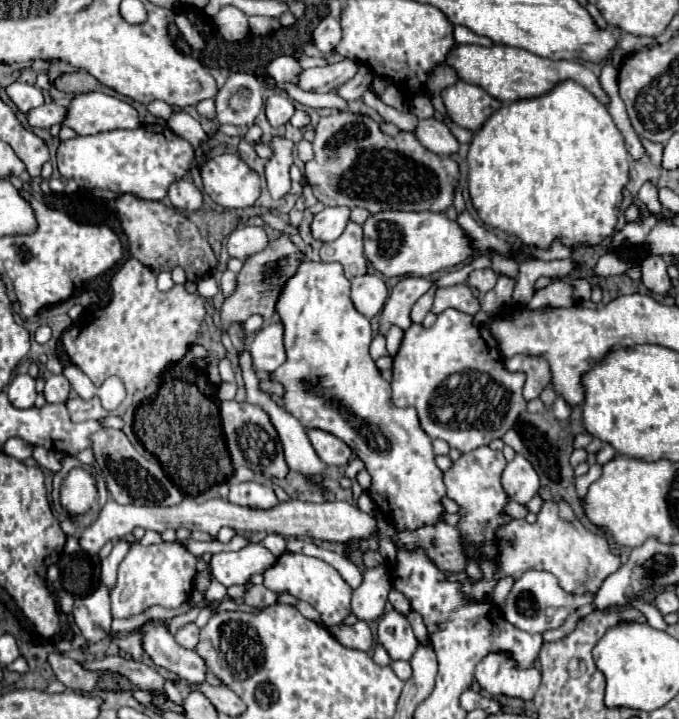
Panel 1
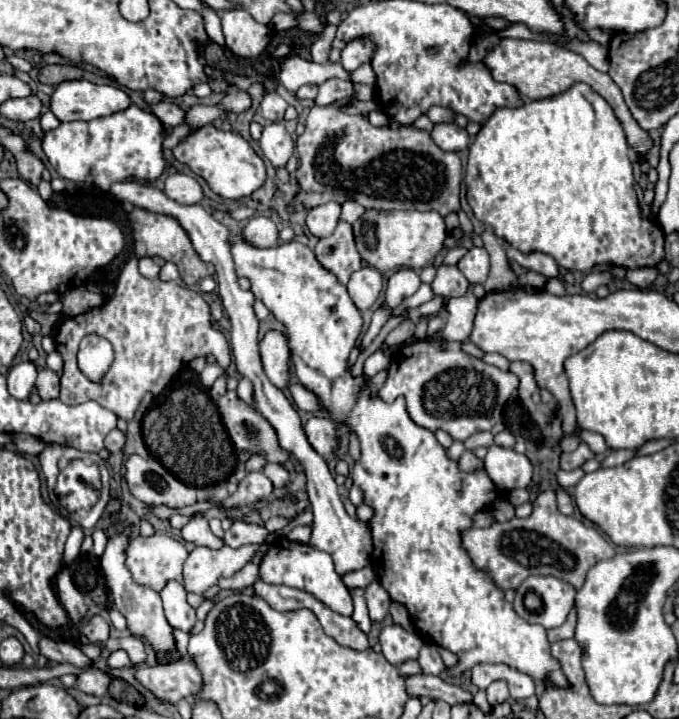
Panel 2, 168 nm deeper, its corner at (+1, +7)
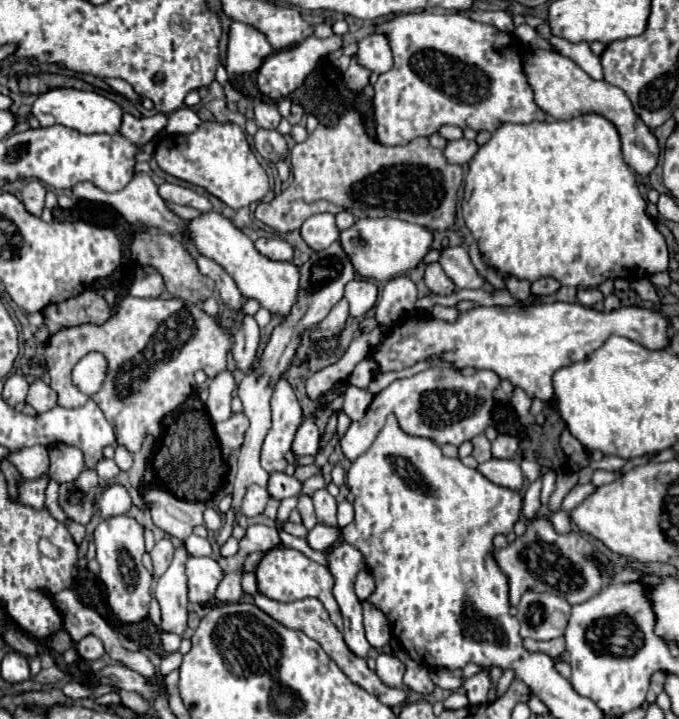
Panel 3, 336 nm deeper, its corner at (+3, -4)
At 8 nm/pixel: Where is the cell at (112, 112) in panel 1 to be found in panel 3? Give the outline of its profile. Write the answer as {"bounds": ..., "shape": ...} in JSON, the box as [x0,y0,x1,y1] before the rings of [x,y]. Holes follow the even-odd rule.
{"bounds":[31,88,123,134],"shape":[[[53,88],[47,90],[45,94],[39,94],[37,100],[31,106],[31,114],[39,120],[41,126],[67,126],[71,130],[77,130],[81,134],[117,134],[121,126],[121,116],[123,110],[109,98],[97,94],[97,92],[87,92],[87,90],[75,90],[75,88]]]}

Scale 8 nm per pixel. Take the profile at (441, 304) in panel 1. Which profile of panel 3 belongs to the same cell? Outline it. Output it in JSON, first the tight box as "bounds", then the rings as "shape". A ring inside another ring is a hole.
{"bounds":[423,264,455,296],"shape":[[[429,264],[425,268],[425,276],[423,276],[427,288],[433,292],[433,294],[441,294],[441,296],[449,296],[455,292],[455,284],[453,280],[443,272],[443,268],[439,268],[439,264]]]}

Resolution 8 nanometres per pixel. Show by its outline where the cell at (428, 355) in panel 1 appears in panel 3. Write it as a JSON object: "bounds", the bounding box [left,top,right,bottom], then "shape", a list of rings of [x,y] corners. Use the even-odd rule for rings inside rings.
{"bounds":[341,368,499,460],"shape":[[[427,368],[413,378],[401,378],[391,382],[385,390],[381,390],[373,402],[369,404],[365,416],[359,422],[353,422],[347,434],[343,436],[341,450],[347,460],[355,460],[365,454],[377,434],[381,432],[385,418],[395,414],[399,418],[399,426],[403,432],[411,436],[425,436],[437,444],[455,444],[461,446],[465,440],[471,440],[485,432],[491,422],[493,410],[493,390],[499,386],[499,376],[491,370],[479,370],[473,376],[463,376],[457,370],[443,368]]]}

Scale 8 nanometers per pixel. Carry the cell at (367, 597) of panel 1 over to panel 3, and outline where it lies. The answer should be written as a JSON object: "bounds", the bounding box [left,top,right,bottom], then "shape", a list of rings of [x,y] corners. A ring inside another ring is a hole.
{"bounds":[363,602,391,650],"shape":[[[363,602],[363,620],[365,620],[365,632],[367,632],[367,642],[381,650],[385,644],[391,640],[391,628],[377,608],[373,608],[369,602]]]}

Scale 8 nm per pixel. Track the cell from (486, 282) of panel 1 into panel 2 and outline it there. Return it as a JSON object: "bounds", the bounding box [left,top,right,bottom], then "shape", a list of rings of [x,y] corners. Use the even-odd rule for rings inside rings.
{"bounds":[457,247,489,283],"shape":[[[473,247],[457,263],[457,267],[469,279],[469,283],[485,283],[489,275],[489,253],[485,251],[485,247]]]}

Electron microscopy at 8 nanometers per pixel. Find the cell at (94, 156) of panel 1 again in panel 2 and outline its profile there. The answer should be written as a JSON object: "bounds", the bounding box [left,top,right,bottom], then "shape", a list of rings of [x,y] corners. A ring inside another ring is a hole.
{"bounds":[43,105,165,191],"shape":[[[137,105],[113,113],[109,117],[93,121],[61,123],[57,129],[47,131],[43,137],[43,149],[55,171],[71,181],[83,181],[109,191],[113,183],[135,179],[141,183],[153,183],[165,171],[163,155],[165,129],[161,121]]]}

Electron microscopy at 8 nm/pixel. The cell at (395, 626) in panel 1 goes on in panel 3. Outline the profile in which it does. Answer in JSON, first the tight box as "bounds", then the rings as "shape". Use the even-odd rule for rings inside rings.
{"bounds":[377,654,403,688],"shape":[[[379,654],[377,658],[377,676],[383,684],[391,688],[399,688],[403,684],[403,662],[397,660],[393,654]]]}

